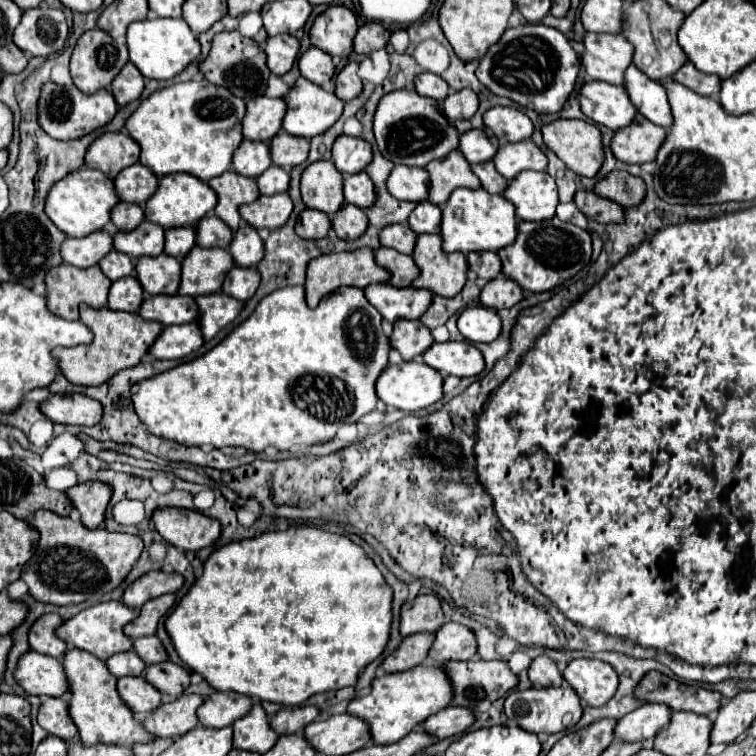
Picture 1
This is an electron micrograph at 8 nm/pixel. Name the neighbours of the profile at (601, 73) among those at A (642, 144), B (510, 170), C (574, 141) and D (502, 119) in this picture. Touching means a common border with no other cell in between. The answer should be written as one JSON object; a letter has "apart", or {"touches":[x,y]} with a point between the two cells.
{"A":"apart","B":"apart","C":"apart","D":"apart"}

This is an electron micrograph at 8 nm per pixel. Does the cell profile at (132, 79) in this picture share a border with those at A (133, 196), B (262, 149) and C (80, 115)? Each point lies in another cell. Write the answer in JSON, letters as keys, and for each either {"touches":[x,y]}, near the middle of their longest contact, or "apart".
{"A":"apart","B":"apart","C":{"touches":[114,97]}}

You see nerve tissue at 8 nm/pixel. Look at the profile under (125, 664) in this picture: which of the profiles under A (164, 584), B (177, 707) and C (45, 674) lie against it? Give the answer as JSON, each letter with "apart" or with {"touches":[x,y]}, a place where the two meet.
{"A":"apart","B":"apart","C":"apart"}

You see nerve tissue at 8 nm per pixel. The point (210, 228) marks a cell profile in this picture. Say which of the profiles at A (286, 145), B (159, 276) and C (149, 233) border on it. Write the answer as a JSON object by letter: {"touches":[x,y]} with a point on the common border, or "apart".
{"A":"apart","B":"apart","C":"apart"}

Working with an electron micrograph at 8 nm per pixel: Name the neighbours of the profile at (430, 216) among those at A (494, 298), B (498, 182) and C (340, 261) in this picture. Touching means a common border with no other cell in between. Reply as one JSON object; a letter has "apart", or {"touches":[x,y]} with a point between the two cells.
{"A":"apart","B":"apart","C":"apart"}

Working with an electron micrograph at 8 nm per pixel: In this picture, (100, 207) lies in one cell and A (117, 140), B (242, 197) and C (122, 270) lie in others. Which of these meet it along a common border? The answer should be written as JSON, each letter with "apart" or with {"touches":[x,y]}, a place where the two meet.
{"A":{"touches":[100,171]},"B":"apart","C":"apart"}

